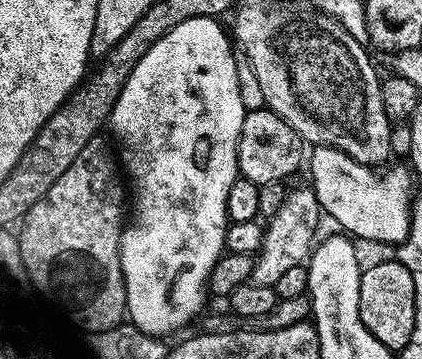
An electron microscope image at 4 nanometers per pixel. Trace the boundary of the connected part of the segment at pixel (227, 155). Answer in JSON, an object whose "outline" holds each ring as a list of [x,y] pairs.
{"outline":[[[212,17],[184,19],[184,23],[176,23],[176,27],[172,27],[162,38],[157,39],[151,49],[147,51],[147,54],[136,63],[135,69],[128,75],[128,79],[124,83],[108,118],[109,127],[114,128],[116,136],[122,137],[122,145],[126,148],[123,153],[120,153],[121,168],[124,170],[128,181],[128,176],[130,176],[130,181],[134,184],[134,193],[132,189],[132,208],[128,213],[128,224],[123,228],[122,238],[120,239],[120,257],[126,283],[128,321],[129,324],[133,325],[140,332],[159,339],[166,339],[169,333],[174,333],[177,329],[184,328],[201,311],[202,304],[205,303],[206,297],[208,298],[208,282],[212,271],[219,259],[227,252],[226,231],[228,218],[226,215],[226,204],[228,203],[228,195],[232,191],[234,182],[240,176],[238,172],[238,140],[240,139],[240,131],[248,110],[246,110],[244,103],[240,99],[240,83],[238,82],[240,72],[240,66],[238,66],[239,58],[236,56],[235,46],[232,44],[227,30],[226,33],[222,30],[222,23],[221,20]]]}

